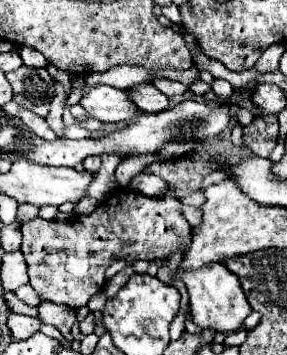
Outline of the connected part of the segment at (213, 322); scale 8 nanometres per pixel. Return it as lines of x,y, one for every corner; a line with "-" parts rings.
163,261
163,265
159,267
157,277
163,283
169,281
183,281
189,293
189,307
191,307
191,315
195,325
199,325
201,329
213,327
221,333
229,333
229,331
237,331
239,327
243,327
245,317
253,311
251,305
247,303
247,297
243,293
243,287
237,279
237,275
233,275
225,265
221,263
209,263
197,271
189,271
189,269
169,269
169,263

